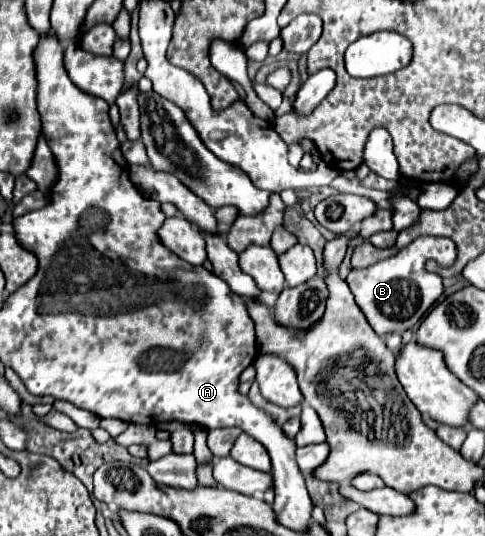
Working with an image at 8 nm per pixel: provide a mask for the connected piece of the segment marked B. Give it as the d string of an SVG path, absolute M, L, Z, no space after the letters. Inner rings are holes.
M417 237L393 257L377 261L375 265L369 265L365 269L351 269L347 277L349 289L377 335L383 337L391 331L403 333L407 329L413 329L425 317L431 305L441 297L443 279L437 273L425 271L425 261L429 257L444 257L430 260L435 260L444 267L451 266L457 257L456 245L445 237Z

